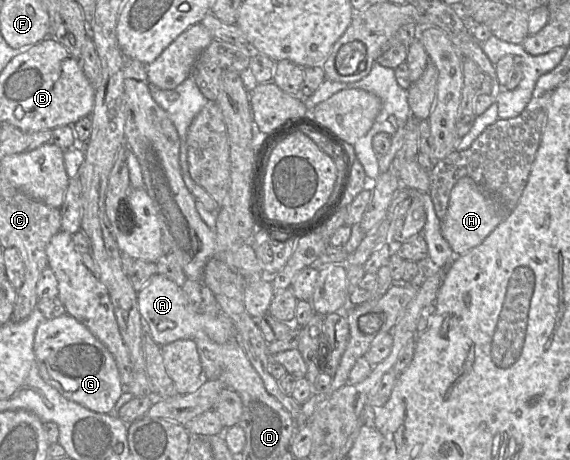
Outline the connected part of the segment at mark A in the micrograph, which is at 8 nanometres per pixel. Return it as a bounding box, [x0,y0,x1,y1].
[137,275,236,346]

